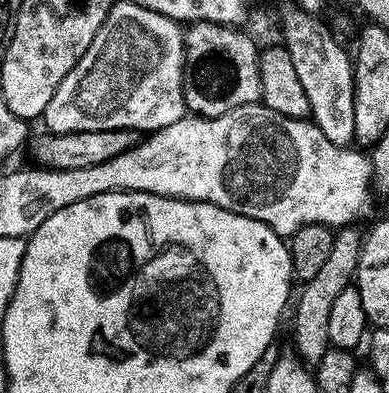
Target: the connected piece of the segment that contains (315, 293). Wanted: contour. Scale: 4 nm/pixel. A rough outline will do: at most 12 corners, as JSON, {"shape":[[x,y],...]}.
{"shape":[[336,229],[331,254],[304,281],[292,351],[315,366],[329,347],[331,305],[354,283],[362,229]]}

